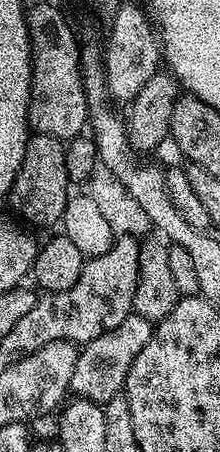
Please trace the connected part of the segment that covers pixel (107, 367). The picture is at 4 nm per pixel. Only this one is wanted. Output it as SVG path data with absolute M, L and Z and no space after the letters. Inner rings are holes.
M131 312L130 316L120 323L120 327L112 327L112 331L102 333L96 339L85 342L81 346L76 359L76 371L72 371L69 392L75 398L83 397L105 406L107 401L119 396L125 390L126 376L140 351L154 334L154 325L140 314Z

